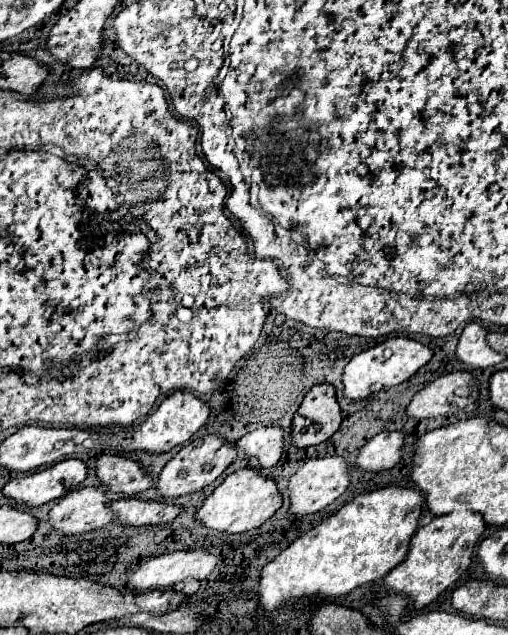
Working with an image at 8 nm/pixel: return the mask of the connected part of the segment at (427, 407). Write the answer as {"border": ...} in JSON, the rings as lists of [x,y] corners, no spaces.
{"border":[[[454,371],[448,375],[440,375],[436,381],[426,385],[422,391],[418,391],[412,397],[406,413],[416,419],[428,419],[428,417],[438,417],[448,413],[454,405],[466,407],[470,403],[470,397],[458,399],[454,395],[454,389],[462,385],[476,387],[476,377],[468,371]]]}

